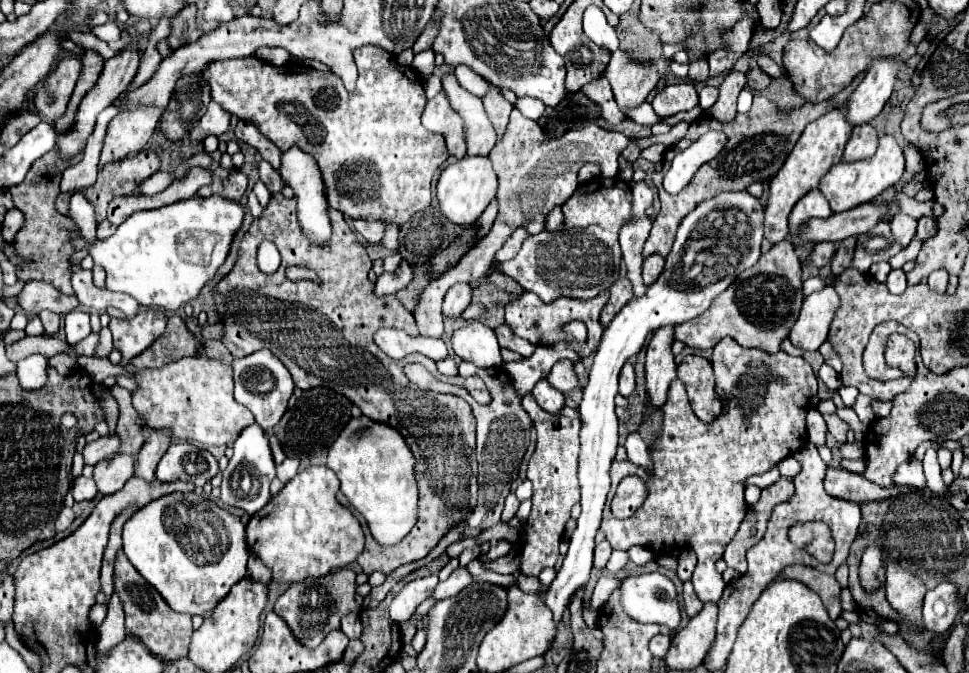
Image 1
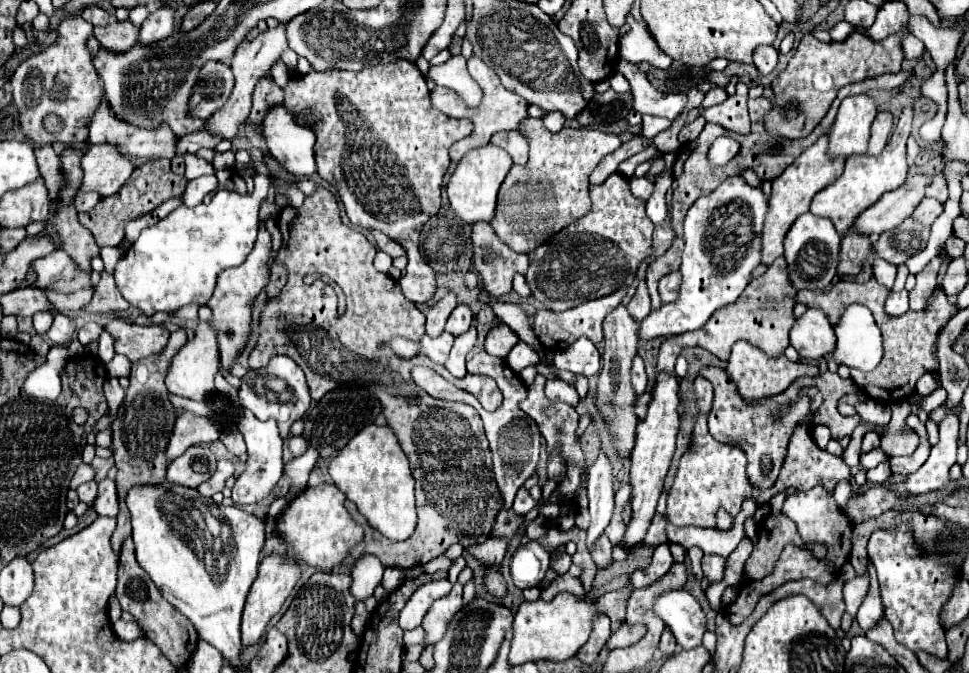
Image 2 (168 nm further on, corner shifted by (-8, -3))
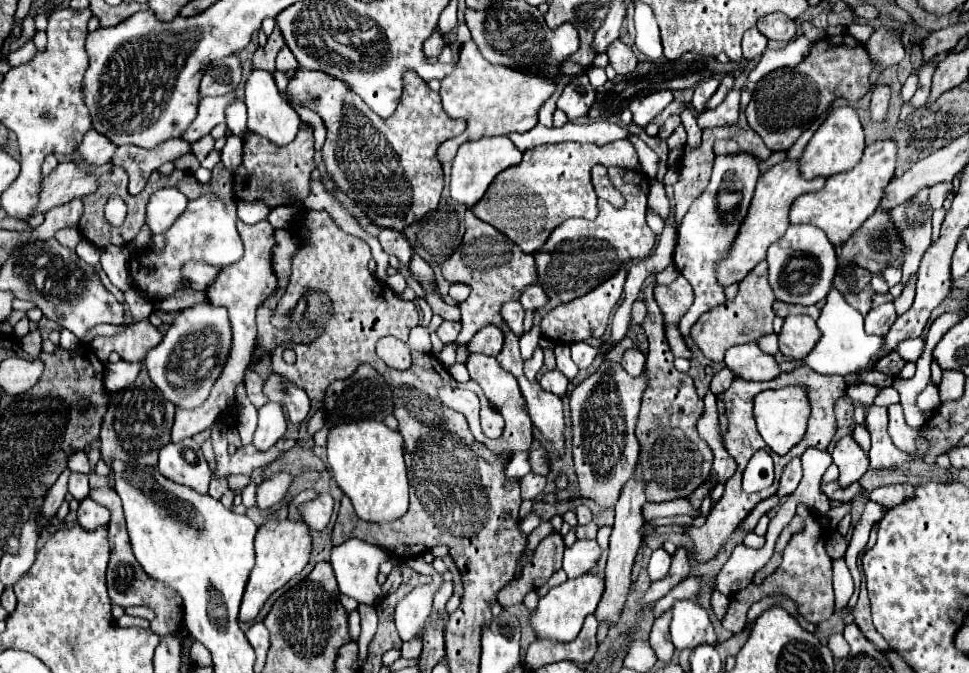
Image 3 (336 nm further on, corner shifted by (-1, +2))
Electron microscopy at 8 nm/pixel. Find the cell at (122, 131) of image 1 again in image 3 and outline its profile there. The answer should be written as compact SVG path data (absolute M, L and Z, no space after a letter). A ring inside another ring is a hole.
M63 162L57 164L57 168L41 178L41 190L39 190L39 202L37 208L31 212L45 214L55 206L61 206L73 198L83 198L97 190L97 176L87 170L81 164Z

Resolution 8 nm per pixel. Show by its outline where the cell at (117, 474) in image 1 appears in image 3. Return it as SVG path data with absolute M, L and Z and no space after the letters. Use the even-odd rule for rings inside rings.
M85 498L77 510L77 522L83 530L93 532L93 530L109 524L109 512L107 512L107 508L95 504L91 498Z

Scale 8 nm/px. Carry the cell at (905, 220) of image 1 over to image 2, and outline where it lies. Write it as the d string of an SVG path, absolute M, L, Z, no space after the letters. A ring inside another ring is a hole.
M922 199L920 205L916 207L916 211L912 213L912 219L920 225L932 225L934 219L942 213L942 203L938 199Z

